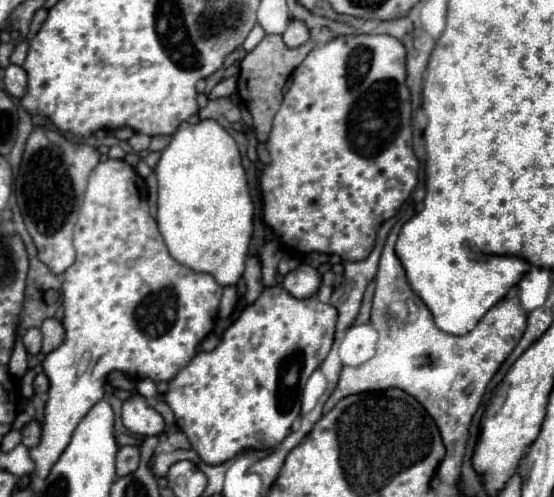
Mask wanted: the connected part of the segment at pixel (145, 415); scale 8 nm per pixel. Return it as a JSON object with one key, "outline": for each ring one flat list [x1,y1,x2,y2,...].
{"outline":[[137,392,123,402,121,418,131,432,141,436,155,436,165,430,163,416,153,406,149,406,149,402]]}

